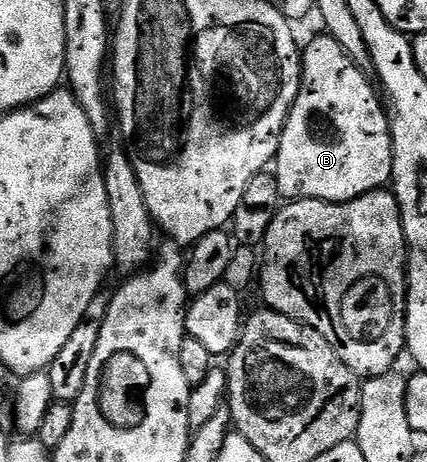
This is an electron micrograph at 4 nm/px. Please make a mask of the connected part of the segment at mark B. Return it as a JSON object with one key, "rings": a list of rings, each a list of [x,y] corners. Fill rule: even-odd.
{"rings":[[[320,35],[306,48],[304,45],[301,52],[301,85],[281,131],[275,175],[286,201],[325,200],[329,204],[346,204],[368,192],[384,189],[392,181],[393,135],[386,105],[370,77],[352,61],[335,38]]]}

